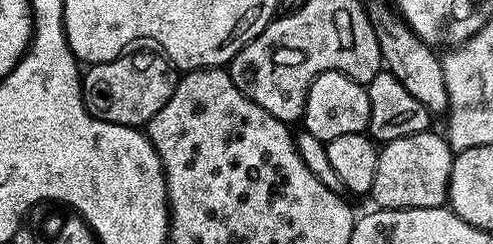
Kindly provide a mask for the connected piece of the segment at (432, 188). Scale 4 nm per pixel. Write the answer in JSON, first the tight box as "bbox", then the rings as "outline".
{"bbox":[370,132,454,210],"outline":[[[433,132],[402,136],[379,147],[378,172],[374,172],[374,184],[370,195],[377,207],[386,210],[410,208],[434,208],[448,200],[448,177],[454,151],[447,137],[440,138]]]}

